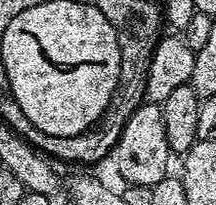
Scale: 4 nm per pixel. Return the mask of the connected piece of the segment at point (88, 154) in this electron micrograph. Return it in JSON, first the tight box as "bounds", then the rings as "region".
{"bounds":[48,54,153,168],"region":[[[121,54],[119,64],[119,85],[117,93],[109,102],[109,107],[101,115],[100,122],[92,130],[83,134],[76,134],[70,138],[63,138],[63,152],[52,150],[48,157],[58,163],[82,162],[82,167],[89,168],[92,162],[101,162],[105,157],[114,153],[119,136],[127,124],[129,117],[146,101],[145,89],[147,88],[147,72],[151,68],[153,54]]]}

